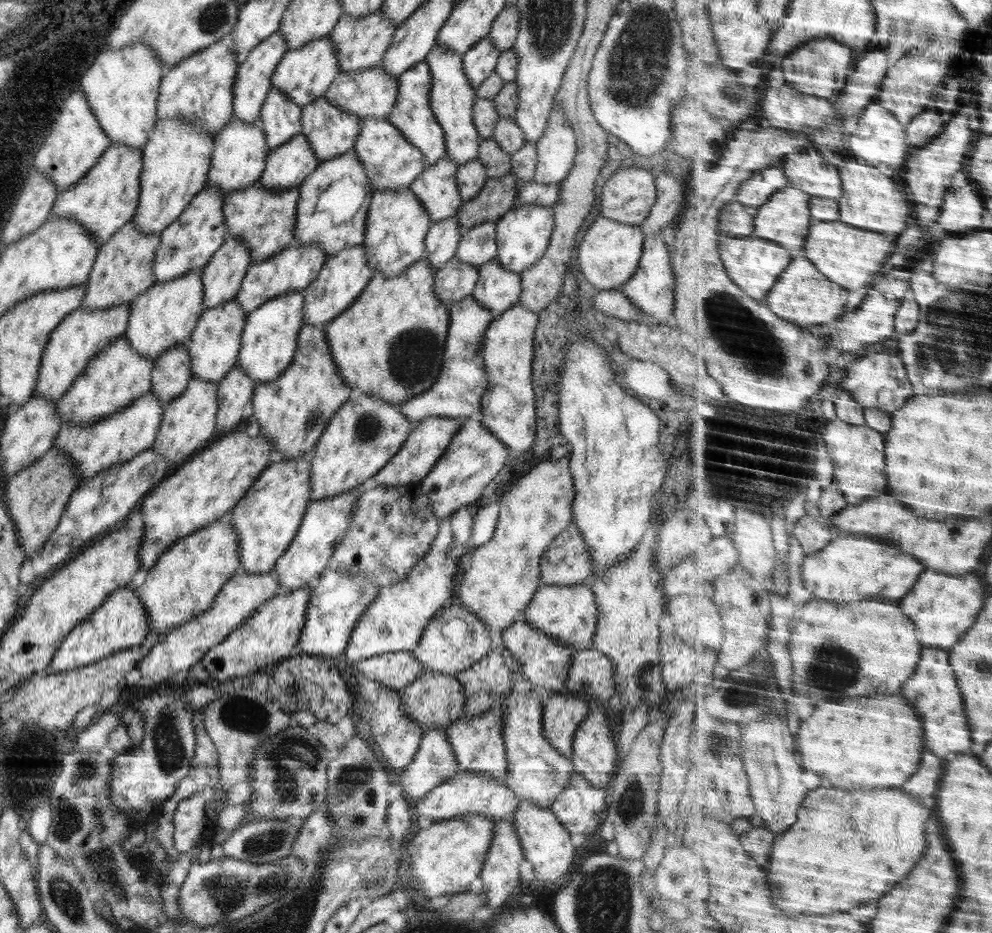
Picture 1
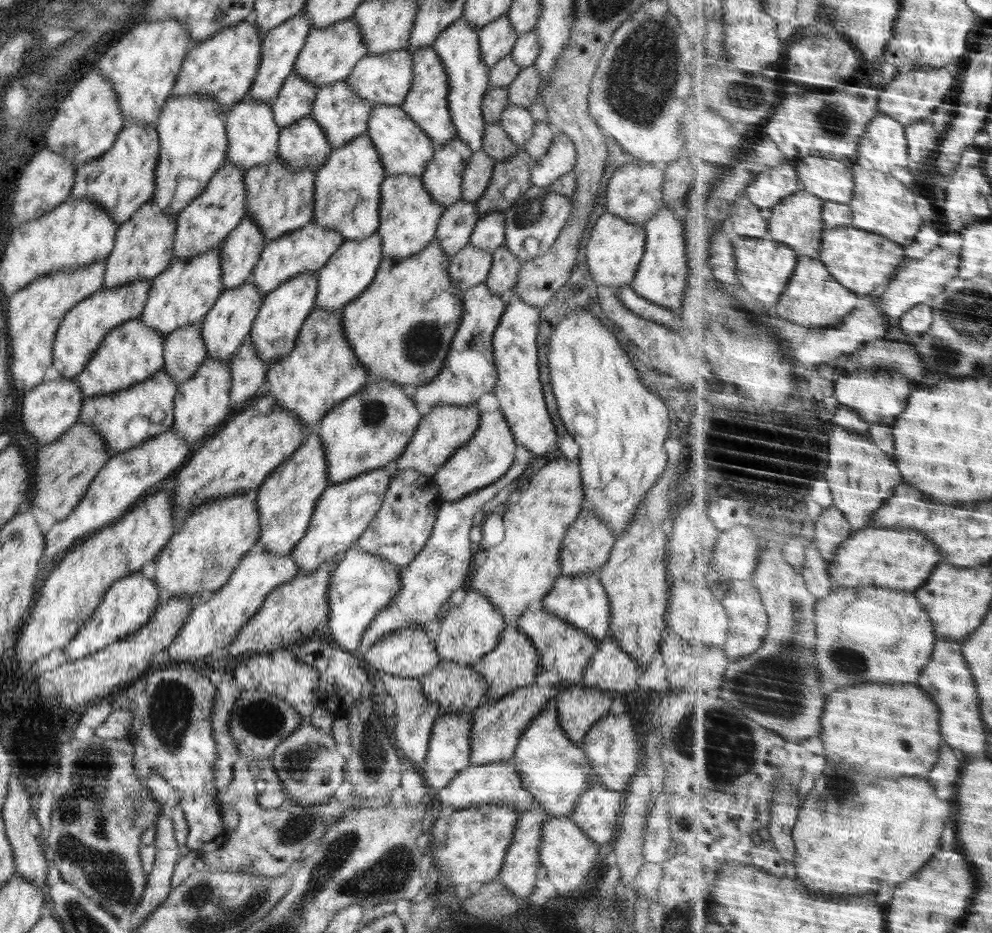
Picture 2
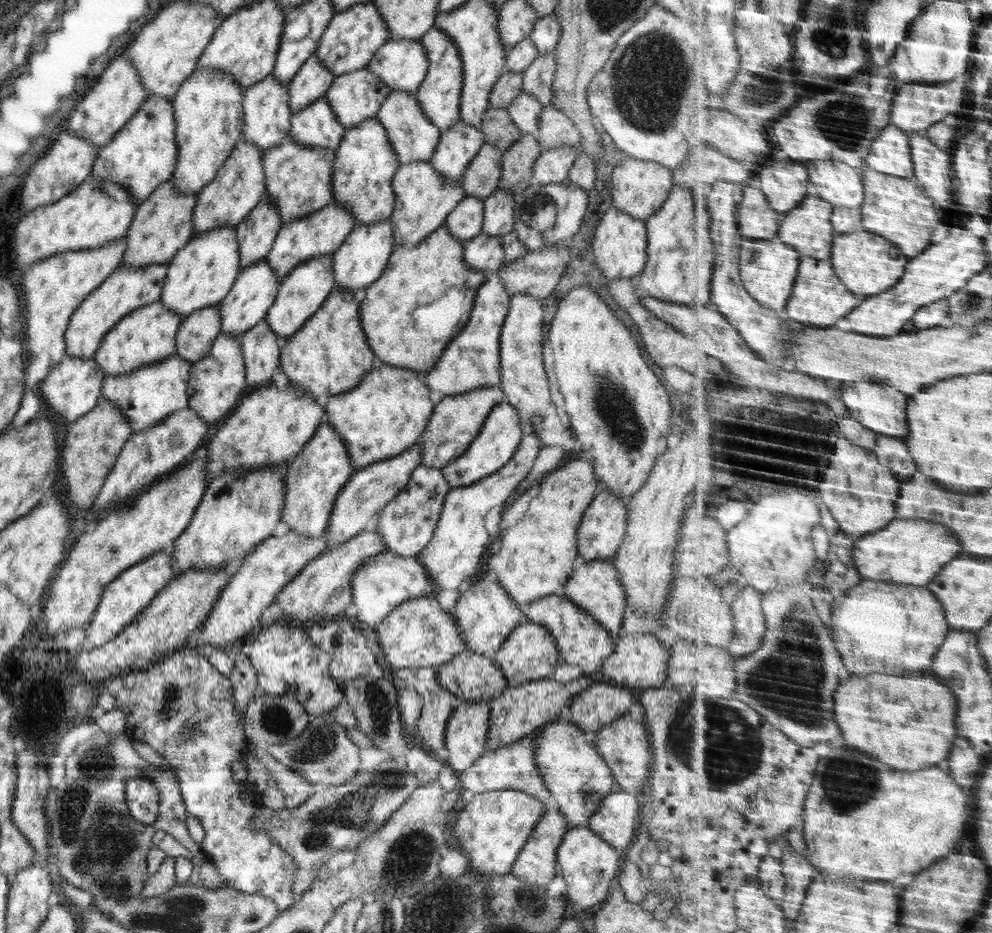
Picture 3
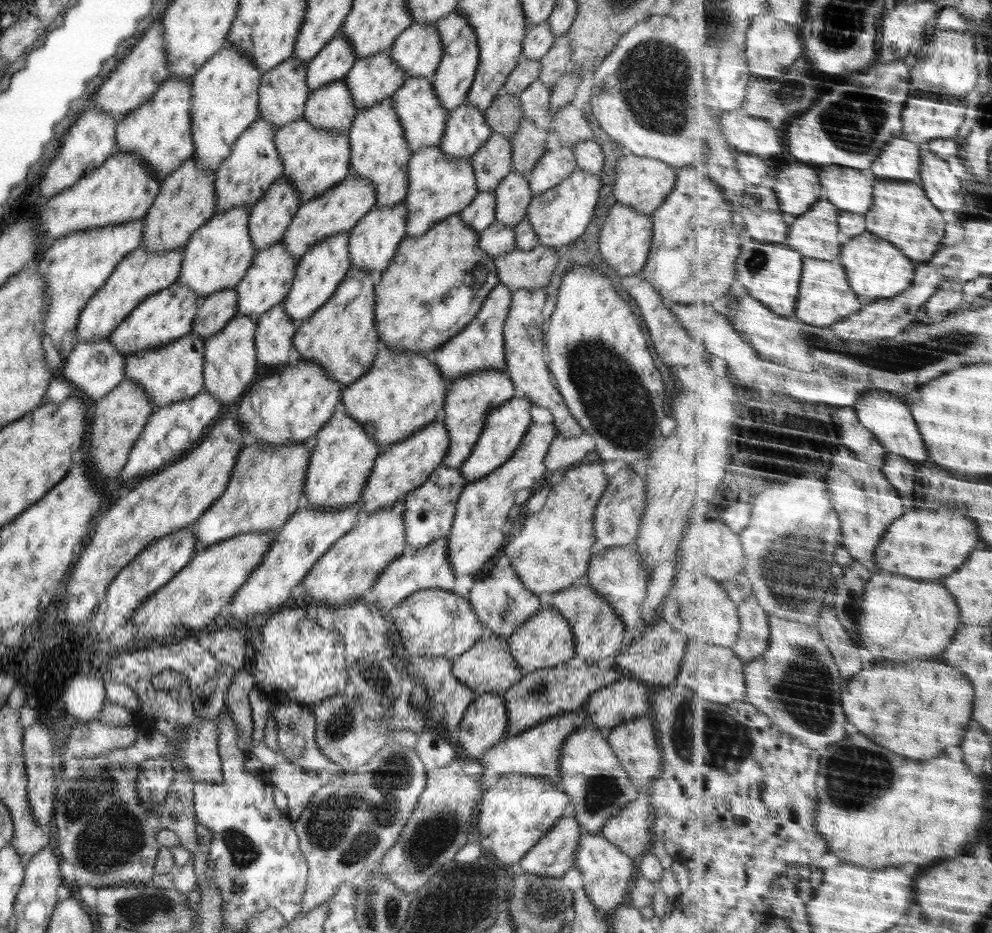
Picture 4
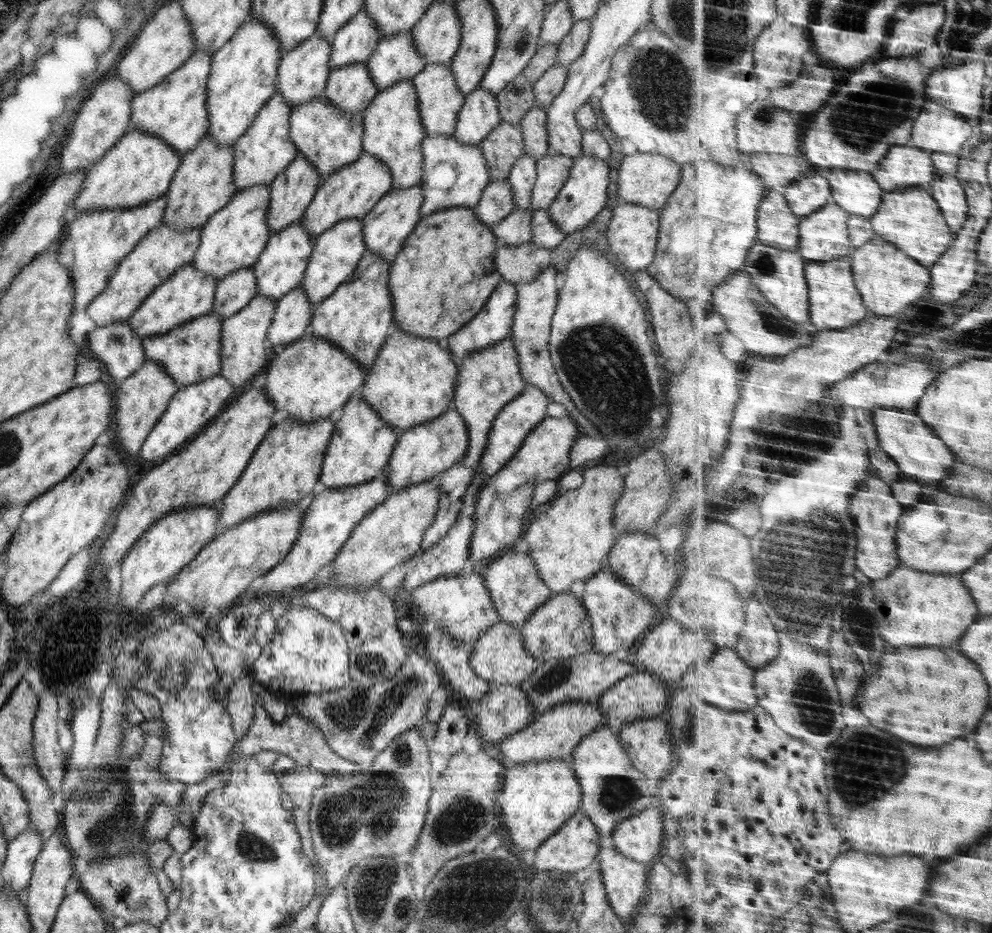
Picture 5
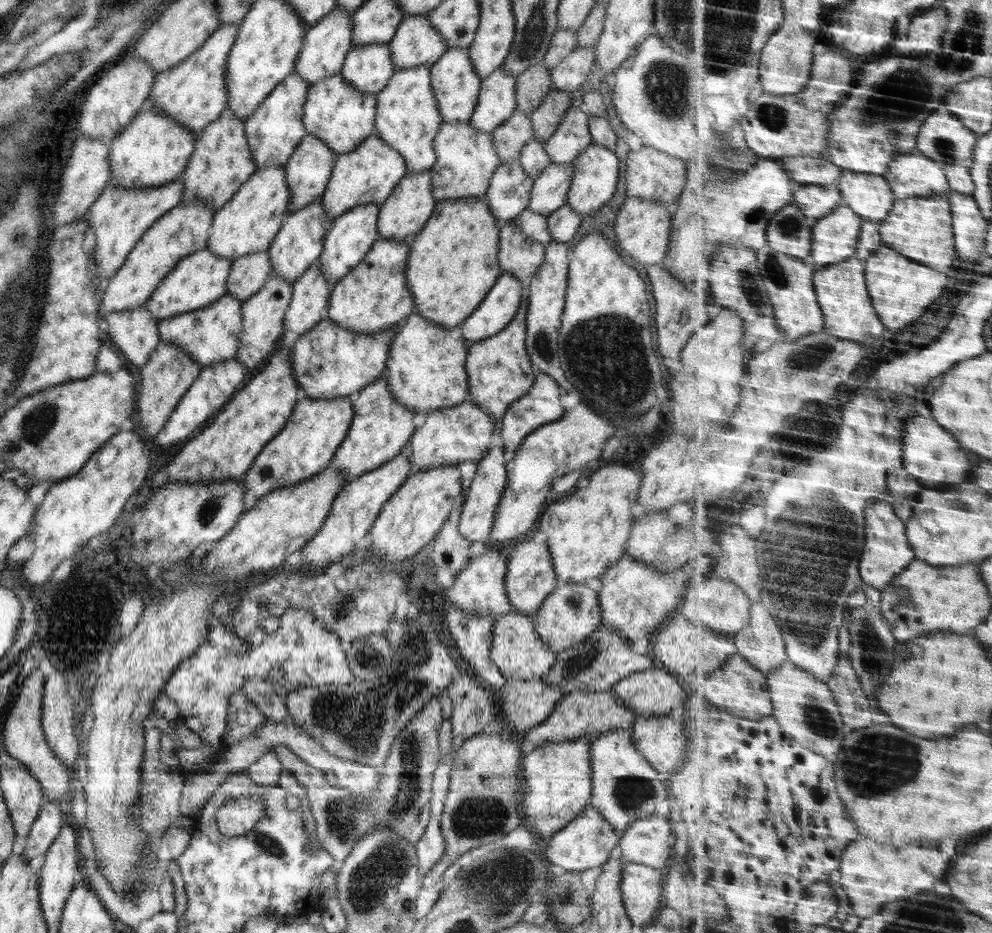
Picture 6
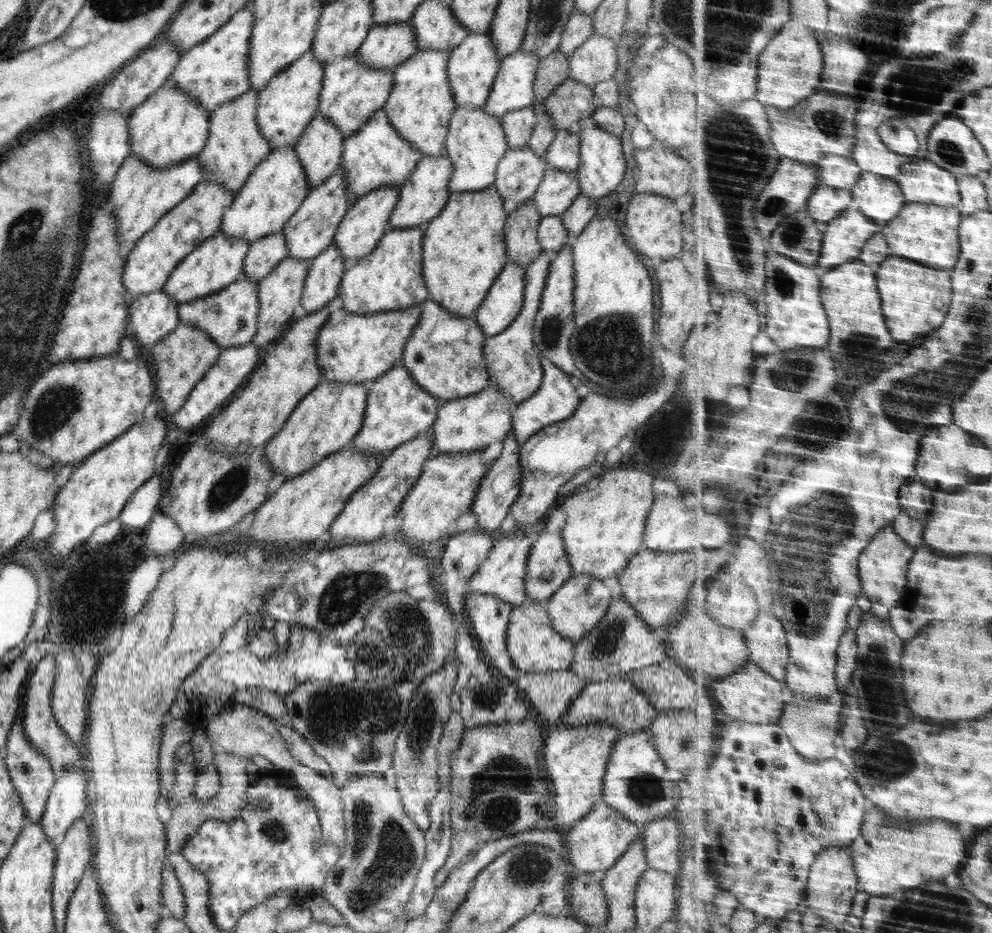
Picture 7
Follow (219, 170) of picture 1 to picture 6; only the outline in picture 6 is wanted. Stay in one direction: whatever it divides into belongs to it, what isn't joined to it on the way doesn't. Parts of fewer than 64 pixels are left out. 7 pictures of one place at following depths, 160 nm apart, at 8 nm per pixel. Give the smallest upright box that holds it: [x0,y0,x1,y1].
[294,6,353,86]

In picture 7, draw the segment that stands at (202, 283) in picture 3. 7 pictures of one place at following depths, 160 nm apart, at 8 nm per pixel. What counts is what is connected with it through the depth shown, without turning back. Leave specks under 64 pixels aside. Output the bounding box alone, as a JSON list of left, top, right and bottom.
[220,147,310,243]

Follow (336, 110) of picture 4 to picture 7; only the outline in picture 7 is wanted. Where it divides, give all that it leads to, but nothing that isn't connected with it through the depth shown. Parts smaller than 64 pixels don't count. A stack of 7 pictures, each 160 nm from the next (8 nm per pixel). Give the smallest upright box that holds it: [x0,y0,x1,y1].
[357,22,418,72]

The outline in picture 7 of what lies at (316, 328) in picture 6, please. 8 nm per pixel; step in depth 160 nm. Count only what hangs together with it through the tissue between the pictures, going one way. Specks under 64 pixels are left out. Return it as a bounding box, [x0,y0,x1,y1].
[315,295,422,384]

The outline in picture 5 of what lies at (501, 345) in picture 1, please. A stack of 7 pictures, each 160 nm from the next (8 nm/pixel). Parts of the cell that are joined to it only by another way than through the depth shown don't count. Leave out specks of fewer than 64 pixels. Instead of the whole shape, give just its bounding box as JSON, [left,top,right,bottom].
[511,264,591,432]

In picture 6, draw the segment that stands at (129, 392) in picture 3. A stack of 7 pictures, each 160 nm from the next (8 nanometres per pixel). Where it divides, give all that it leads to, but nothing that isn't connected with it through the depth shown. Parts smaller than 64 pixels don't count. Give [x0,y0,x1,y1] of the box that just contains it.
[160,294,244,369]

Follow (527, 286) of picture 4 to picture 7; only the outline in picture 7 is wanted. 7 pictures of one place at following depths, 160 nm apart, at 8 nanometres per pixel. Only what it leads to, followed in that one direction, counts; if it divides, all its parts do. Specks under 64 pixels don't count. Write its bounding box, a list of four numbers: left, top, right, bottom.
[503,200,543,267]

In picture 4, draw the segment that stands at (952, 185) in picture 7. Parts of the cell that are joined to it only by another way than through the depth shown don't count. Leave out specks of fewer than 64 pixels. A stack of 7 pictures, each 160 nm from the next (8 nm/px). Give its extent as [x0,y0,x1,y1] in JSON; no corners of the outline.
[870,137,924,182]

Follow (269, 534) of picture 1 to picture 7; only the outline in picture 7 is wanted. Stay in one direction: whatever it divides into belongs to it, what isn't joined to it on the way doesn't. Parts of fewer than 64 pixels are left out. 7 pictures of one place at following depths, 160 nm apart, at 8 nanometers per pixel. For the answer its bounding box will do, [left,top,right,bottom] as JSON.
[349,364,439,456]

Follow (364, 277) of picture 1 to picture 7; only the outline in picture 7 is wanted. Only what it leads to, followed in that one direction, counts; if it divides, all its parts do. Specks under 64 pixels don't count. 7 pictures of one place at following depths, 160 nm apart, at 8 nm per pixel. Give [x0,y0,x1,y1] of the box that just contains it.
[389,152,454,229]

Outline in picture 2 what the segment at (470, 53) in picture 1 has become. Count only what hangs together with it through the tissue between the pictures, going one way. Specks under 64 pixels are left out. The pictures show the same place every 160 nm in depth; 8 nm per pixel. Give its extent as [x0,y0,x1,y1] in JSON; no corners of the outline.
[479,15,518,67]

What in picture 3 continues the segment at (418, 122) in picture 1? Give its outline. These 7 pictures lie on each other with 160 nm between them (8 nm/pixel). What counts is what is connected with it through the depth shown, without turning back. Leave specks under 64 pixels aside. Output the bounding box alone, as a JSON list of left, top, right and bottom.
[415,26,463,133]

